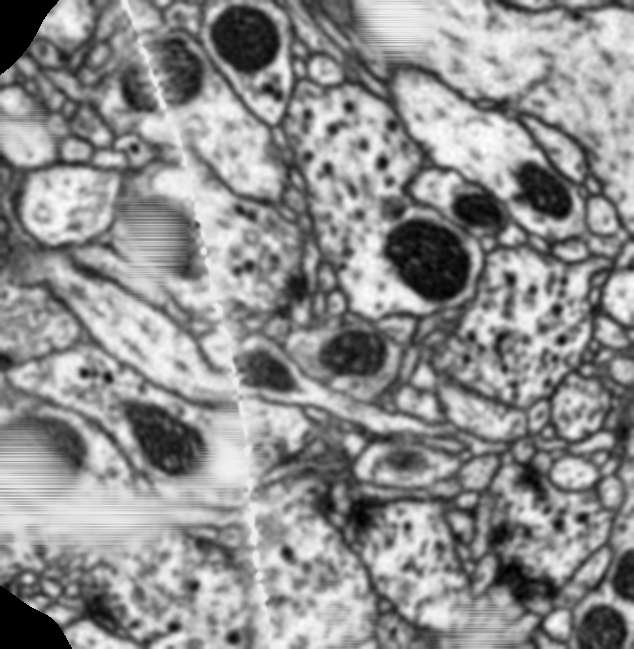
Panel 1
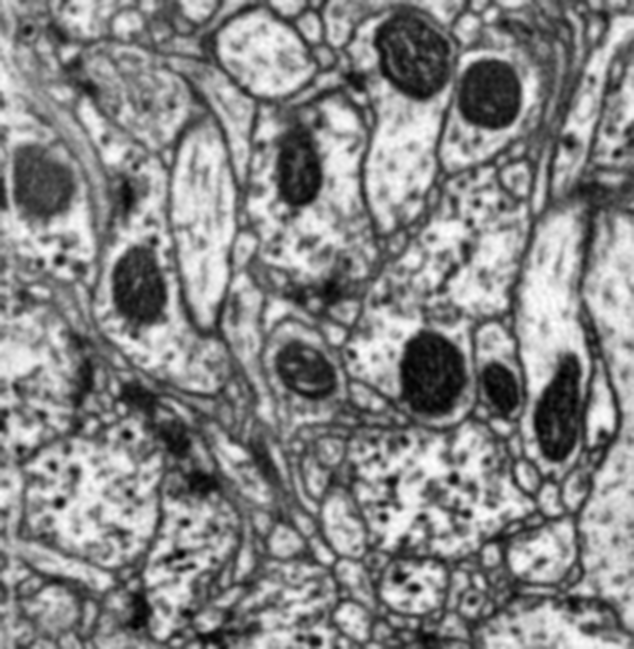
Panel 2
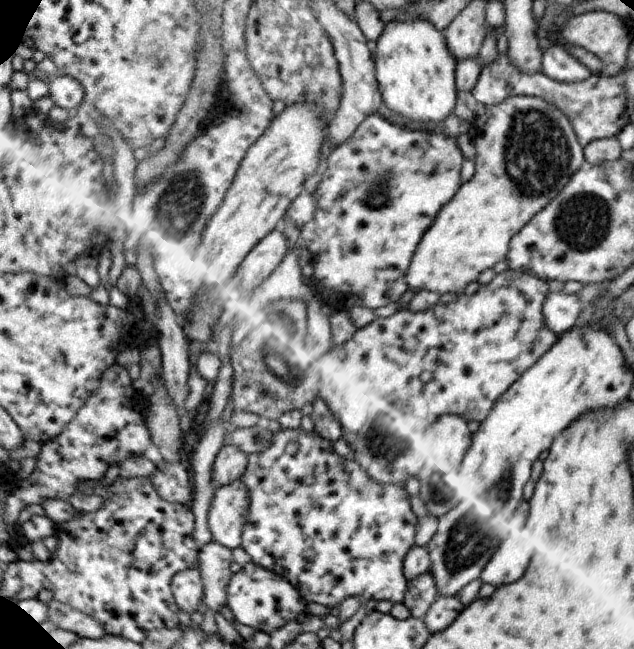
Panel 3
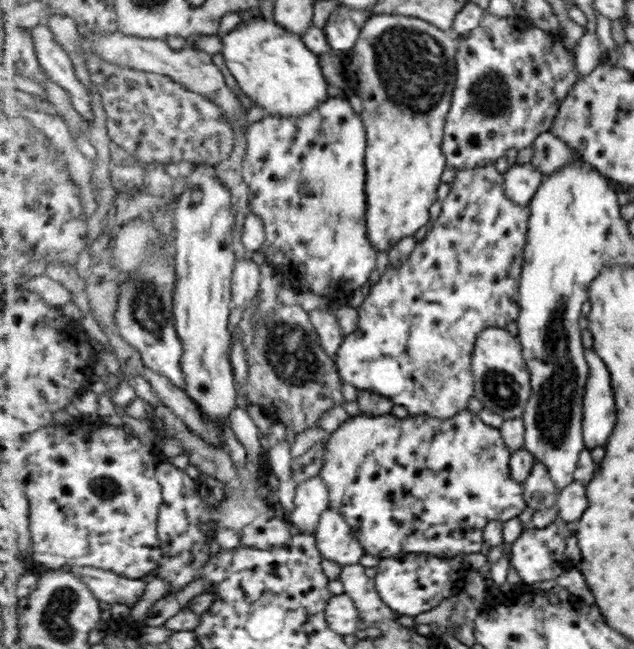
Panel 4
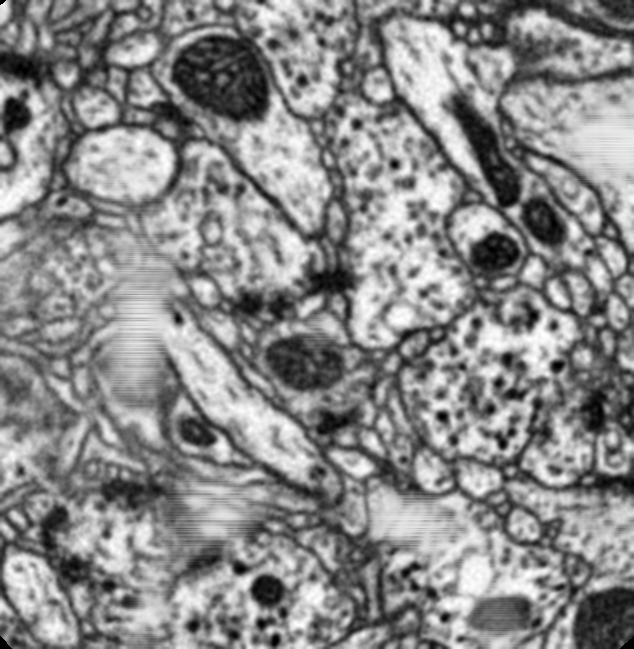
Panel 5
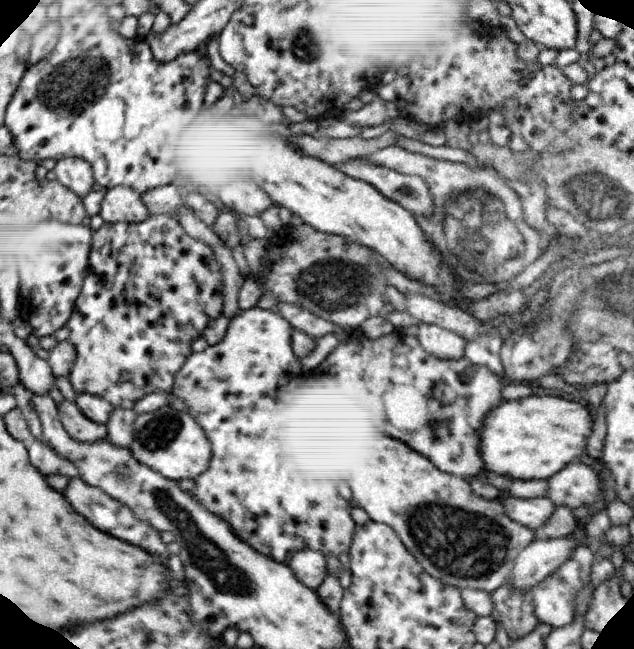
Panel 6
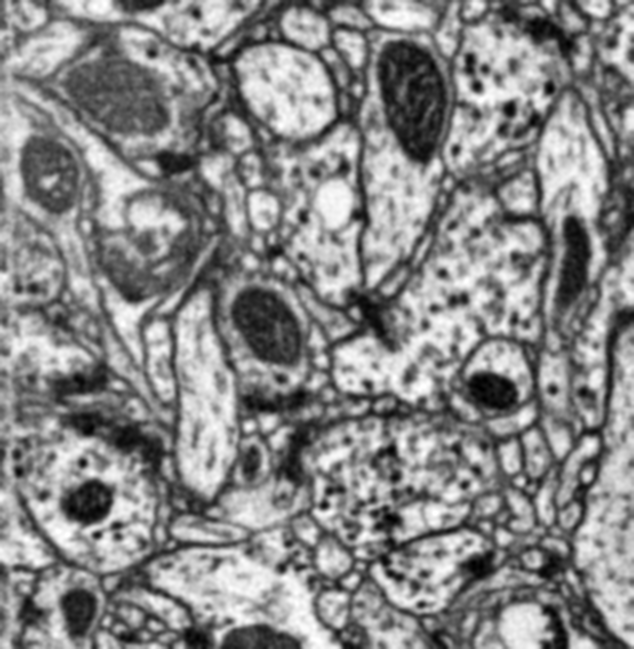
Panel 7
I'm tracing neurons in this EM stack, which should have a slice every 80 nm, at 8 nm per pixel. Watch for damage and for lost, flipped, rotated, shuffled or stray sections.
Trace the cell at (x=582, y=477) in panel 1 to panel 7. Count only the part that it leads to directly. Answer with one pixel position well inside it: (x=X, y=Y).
(x=335, y=604)

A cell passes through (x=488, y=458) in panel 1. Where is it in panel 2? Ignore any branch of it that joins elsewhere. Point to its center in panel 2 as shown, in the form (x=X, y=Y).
(x=285, y=543)

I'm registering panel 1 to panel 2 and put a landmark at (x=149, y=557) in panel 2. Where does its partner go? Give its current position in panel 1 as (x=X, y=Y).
(x=391, y=593)

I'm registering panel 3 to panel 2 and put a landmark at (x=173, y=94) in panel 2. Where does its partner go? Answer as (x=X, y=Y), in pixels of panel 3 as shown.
(x=317, y=49)

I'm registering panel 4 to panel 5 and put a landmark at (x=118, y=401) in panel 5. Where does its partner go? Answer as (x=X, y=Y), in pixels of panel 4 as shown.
(x=118, y=249)

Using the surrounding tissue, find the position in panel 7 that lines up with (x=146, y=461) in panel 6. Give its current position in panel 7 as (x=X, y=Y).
(x=527, y=385)

